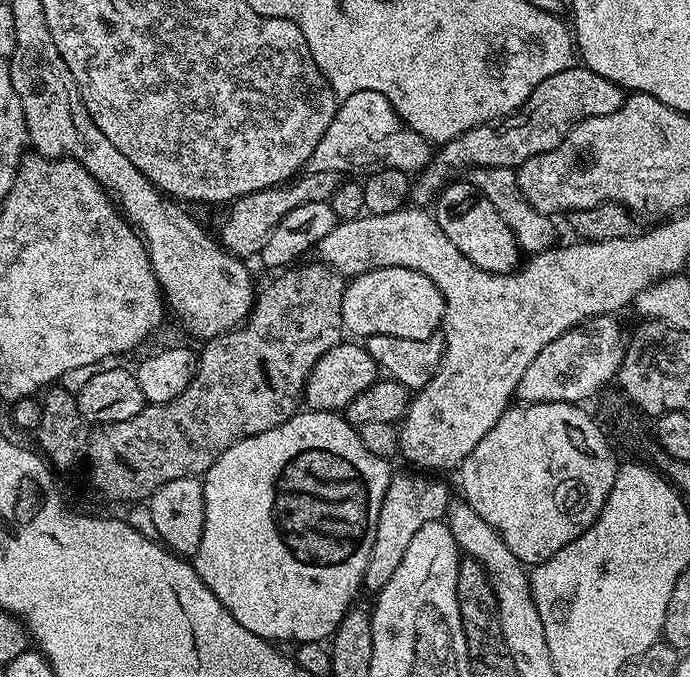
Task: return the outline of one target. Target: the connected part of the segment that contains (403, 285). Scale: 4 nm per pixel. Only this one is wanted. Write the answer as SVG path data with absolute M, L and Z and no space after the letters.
M372 268L345 283L340 317L345 329L356 338L390 334L390 338L429 340L441 331L444 299L438 286L434 286L426 274L418 274L418 270Z

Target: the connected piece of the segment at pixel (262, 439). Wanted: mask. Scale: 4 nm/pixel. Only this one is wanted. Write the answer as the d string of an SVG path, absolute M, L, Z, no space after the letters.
M297 411L282 426L274 426L274 430L266 430L262 434L254 434L226 450L214 466L202 477L204 485L204 505L206 506L206 522L202 530L202 542L194 557L194 567L202 582L208 589L250 630L250 634L258 634L263 640L279 642L288 640L305 644L311 640L327 641L336 627L342 622L344 613L353 607L355 598L362 592L366 562L370 562L370 550L374 546L374 534L378 530L378 510L382 510L382 498L386 494L386 486L394 475L389 461L378 458L362 446L359 431L335 412Z

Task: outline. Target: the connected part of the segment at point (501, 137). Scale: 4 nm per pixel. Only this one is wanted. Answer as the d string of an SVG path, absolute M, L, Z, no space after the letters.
M573 66L562 70L562 74L550 74L546 82L538 82L538 87L519 110L502 121L472 127L458 138L448 140L434 153L430 163L412 183L411 203L415 207L429 207L435 203L441 189L451 181L454 170L467 171L471 168L518 168L534 154L556 149L568 136L574 125L586 118L612 114L621 108L626 99L623 89L610 78L594 74L594 70L583 66Z

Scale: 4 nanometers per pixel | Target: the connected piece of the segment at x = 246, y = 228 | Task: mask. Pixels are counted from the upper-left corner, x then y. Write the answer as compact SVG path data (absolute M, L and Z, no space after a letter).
M318 170L317 172L305 171L297 178L276 185L275 188L263 188L257 192L251 192L245 196L239 196L231 201L228 213L220 224L219 243L227 252L241 258L255 257L264 248L264 243L270 238L270 234L294 210L294 206L306 206L306 202L329 202L334 190L342 182L341 173L334 170Z

